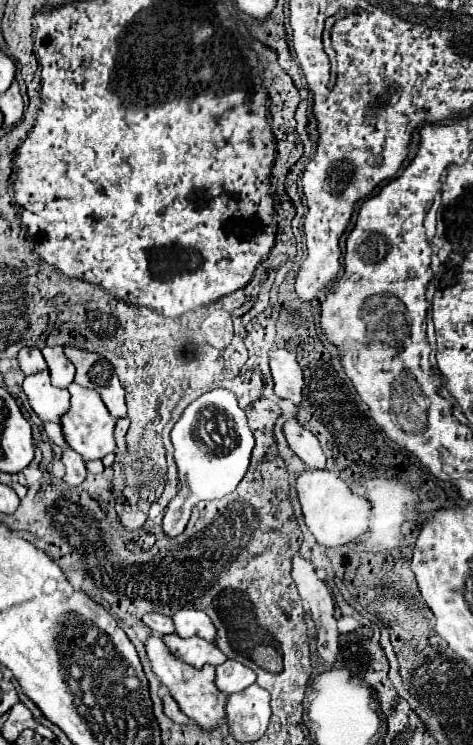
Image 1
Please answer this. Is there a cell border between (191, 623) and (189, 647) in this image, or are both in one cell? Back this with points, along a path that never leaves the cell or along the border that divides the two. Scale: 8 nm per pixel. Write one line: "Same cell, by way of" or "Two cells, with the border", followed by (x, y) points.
Two cells, with the border (175, 633), (182, 638), (197, 636), (214, 643)

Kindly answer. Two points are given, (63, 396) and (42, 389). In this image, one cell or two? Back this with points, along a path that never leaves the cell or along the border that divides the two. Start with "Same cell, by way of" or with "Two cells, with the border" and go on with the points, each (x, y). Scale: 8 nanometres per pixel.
Same cell, by way of (53, 392)

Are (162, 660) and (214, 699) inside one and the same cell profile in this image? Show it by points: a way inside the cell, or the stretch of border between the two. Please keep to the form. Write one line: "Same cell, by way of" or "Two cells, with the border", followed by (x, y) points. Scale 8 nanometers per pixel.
Same cell, by way of (171, 679)

